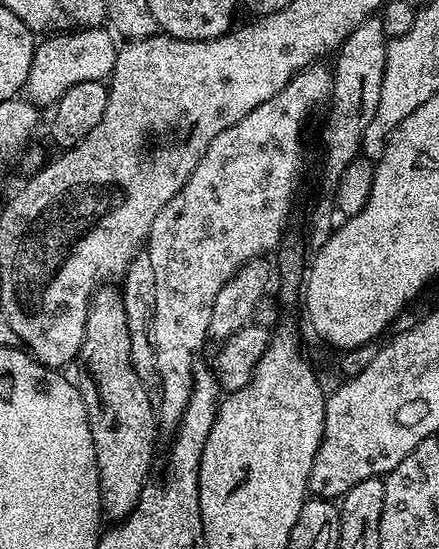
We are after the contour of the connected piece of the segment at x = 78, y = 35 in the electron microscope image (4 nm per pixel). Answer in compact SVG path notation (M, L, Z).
M104 27L77 29L70 33L45 36L37 44L34 59L30 63L26 86L27 100L37 107L52 107L67 89L74 87L74 83L111 78L118 48L117 42L112 42L111 36L113 37L113 34Z

